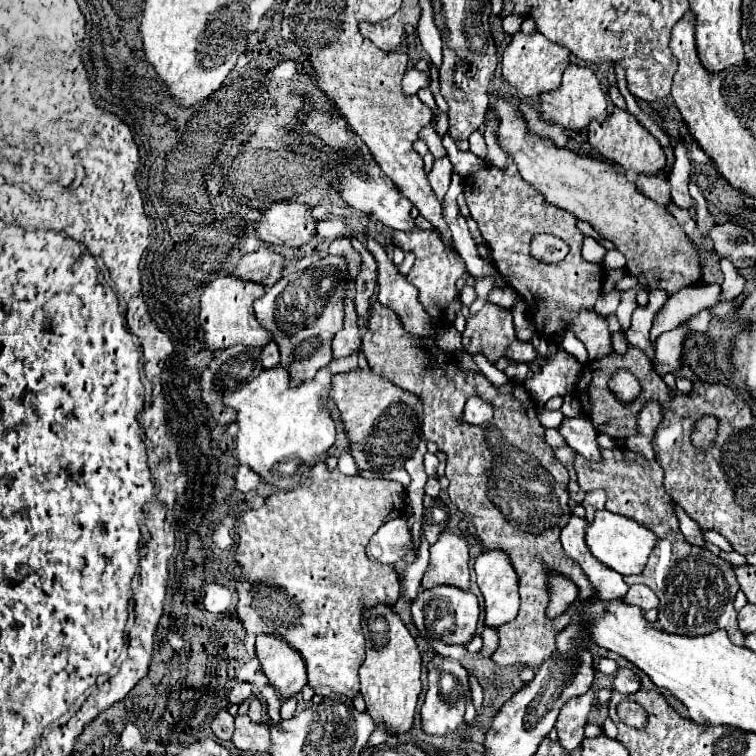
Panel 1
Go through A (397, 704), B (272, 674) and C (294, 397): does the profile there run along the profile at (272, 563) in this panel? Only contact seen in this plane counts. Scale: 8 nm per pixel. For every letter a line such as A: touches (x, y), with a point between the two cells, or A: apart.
A: touches (365, 640)
B: touches (290, 646)
C: touches (303, 480)

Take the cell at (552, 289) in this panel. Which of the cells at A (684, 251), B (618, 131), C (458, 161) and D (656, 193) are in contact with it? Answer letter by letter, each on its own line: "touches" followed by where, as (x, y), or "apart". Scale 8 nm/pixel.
A: touches (539, 192)
B: apart
C: touches (476, 172)
D: apart

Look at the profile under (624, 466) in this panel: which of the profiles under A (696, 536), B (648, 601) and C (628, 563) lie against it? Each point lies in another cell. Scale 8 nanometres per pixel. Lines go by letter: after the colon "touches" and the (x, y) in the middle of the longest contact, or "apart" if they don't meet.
A: touches (682, 531)
B: touches (651, 589)
C: touches (644, 526)

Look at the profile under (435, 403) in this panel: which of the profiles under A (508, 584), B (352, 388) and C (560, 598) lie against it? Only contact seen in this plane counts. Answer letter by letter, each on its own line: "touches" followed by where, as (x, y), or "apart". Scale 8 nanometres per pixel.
A: touches (518, 581)
B: touches (406, 390)
C: touches (549, 594)

